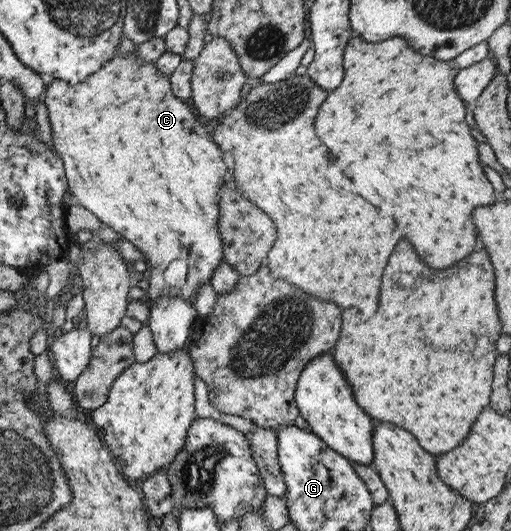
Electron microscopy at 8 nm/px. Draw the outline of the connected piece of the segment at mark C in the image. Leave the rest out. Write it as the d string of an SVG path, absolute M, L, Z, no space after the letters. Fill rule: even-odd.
M128 53L125 55L114 55L112 59L108 59L102 69L96 73L90 73L88 77L76 85L68 85L66 81L62 79L54 79L50 83L45 85L44 93L44 105L47 109L47 119L49 120L49 132L53 143L53 149L58 153L60 161L63 165L65 177L67 179L67 191L72 192L74 202L73 204L82 206L86 211L95 215L97 219L105 226L113 229L123 240L132 243L138 251L140 251L145 266L150 273L148 277L148 288L138 292L142 295L142 301L150 308L150 303L154 303L156 297L164 297L164 295L170 295L170 297L180 297L184 299L188 305L193 305L194 297L196 297L196 289L202 285L202 283L208 283L214 267L218 267L222 263L222 238L220 238L220 232L218 232L218 217L220 217L220 208L218 208L218 191L220 191L221 184L223 183L222 177L226 173L226 163L222 159L222 151L212 141L209 134L204 129L204 123L202 124L194 114L194 111L190 105L178 97L172 95L170 91L170 81L168 81L168 75L160 75L156 71L156 65L153 63L142 63L136 54ZM176 259L186 261L188 265L188 271L186 274L187 283L183 285L180 290L170 291L164 283L164 269L166 266Z

